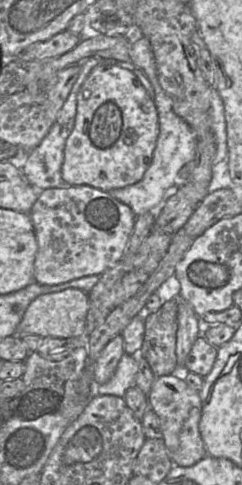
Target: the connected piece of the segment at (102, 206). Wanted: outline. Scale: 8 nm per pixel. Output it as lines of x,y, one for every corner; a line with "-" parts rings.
90,186
45,189
32,206
29,215
37,240
34,280
48,286
64,284
86,276
101,276
124,257
136,219
130,207
114,199
108,192

